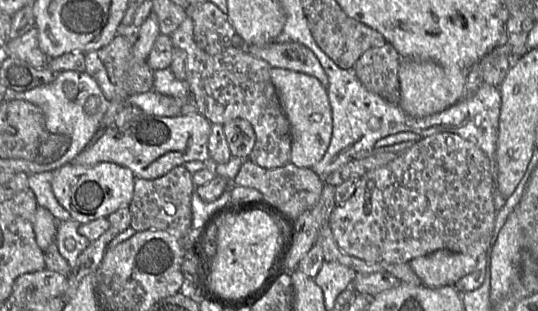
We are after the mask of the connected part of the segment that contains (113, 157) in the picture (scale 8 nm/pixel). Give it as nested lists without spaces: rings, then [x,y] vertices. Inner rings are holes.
[[[142,114],[122,127],[109,127],[93,144],[88,144],[71,162],[79,166],[93,166],[111,162],[130,169],[135,178],[157,179],[177,166],[191,161],[203,161],[205,167],[218,165],[210,160],[208,139],[211,123],[201,114],[162,117]]]

